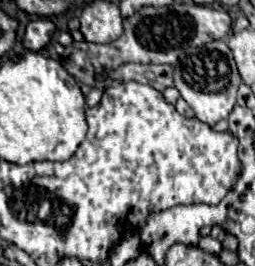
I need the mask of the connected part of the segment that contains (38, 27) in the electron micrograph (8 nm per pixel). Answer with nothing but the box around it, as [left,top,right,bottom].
[23,19,54,51]

